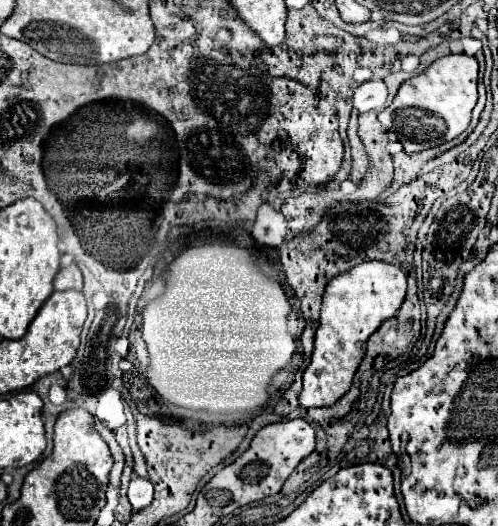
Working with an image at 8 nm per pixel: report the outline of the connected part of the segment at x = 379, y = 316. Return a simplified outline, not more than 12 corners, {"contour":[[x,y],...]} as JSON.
{"contour":[[362,262],[328,282],[304,408],[350,390],[406,274]]}

